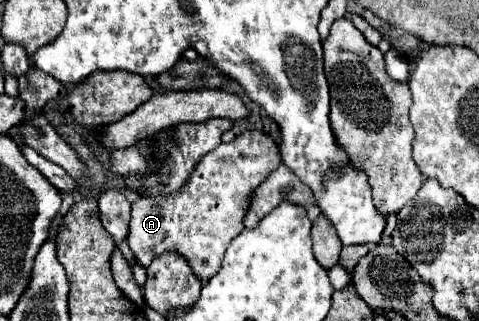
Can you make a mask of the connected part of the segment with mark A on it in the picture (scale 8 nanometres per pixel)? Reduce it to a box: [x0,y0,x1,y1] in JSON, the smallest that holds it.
[129,130,281,282]

